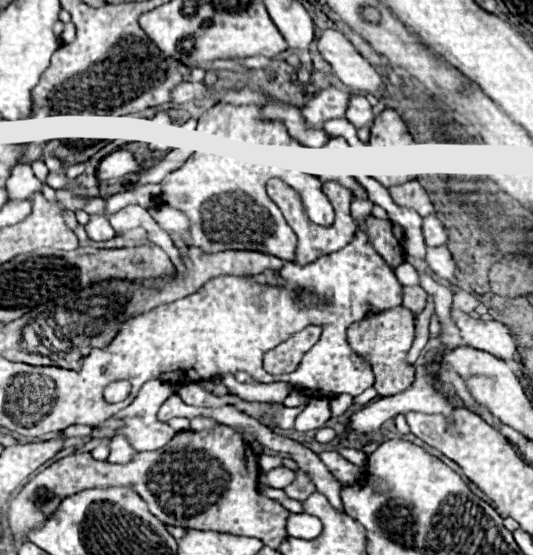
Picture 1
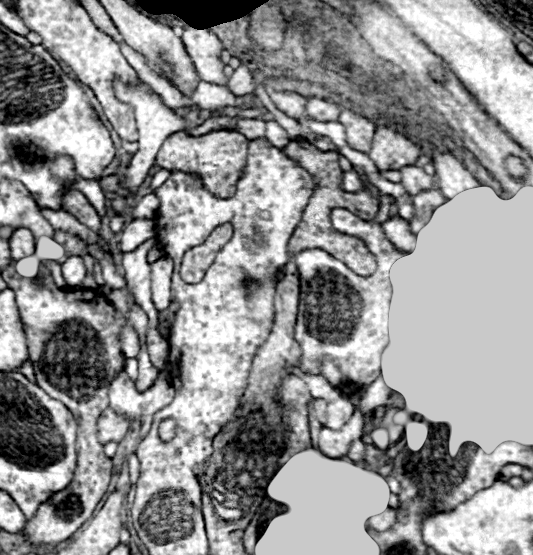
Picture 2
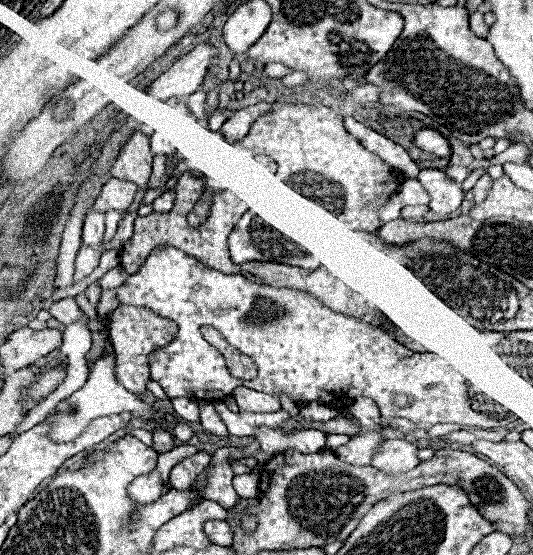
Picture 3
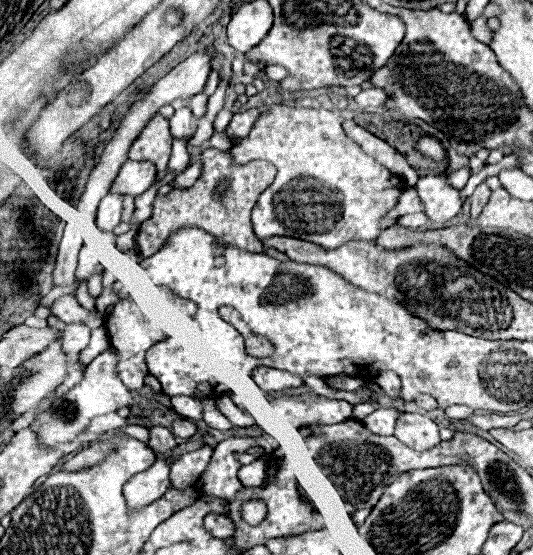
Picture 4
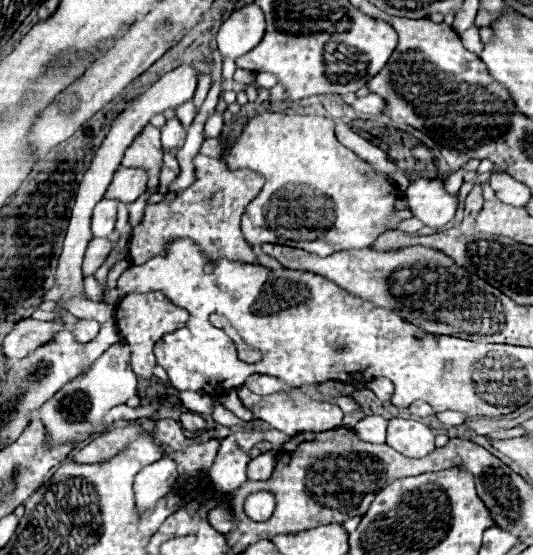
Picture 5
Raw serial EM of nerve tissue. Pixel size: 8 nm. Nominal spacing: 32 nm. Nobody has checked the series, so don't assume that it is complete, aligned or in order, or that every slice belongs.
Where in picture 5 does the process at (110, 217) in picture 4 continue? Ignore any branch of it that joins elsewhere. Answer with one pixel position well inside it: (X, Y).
(104, 218)

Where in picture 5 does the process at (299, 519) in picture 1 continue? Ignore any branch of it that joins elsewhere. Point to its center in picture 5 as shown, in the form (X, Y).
(221, 519)

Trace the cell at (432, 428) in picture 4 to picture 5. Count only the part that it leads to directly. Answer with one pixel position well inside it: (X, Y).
(413, 440)

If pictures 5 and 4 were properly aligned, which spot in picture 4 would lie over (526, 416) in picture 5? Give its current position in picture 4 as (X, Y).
(532, 411)

